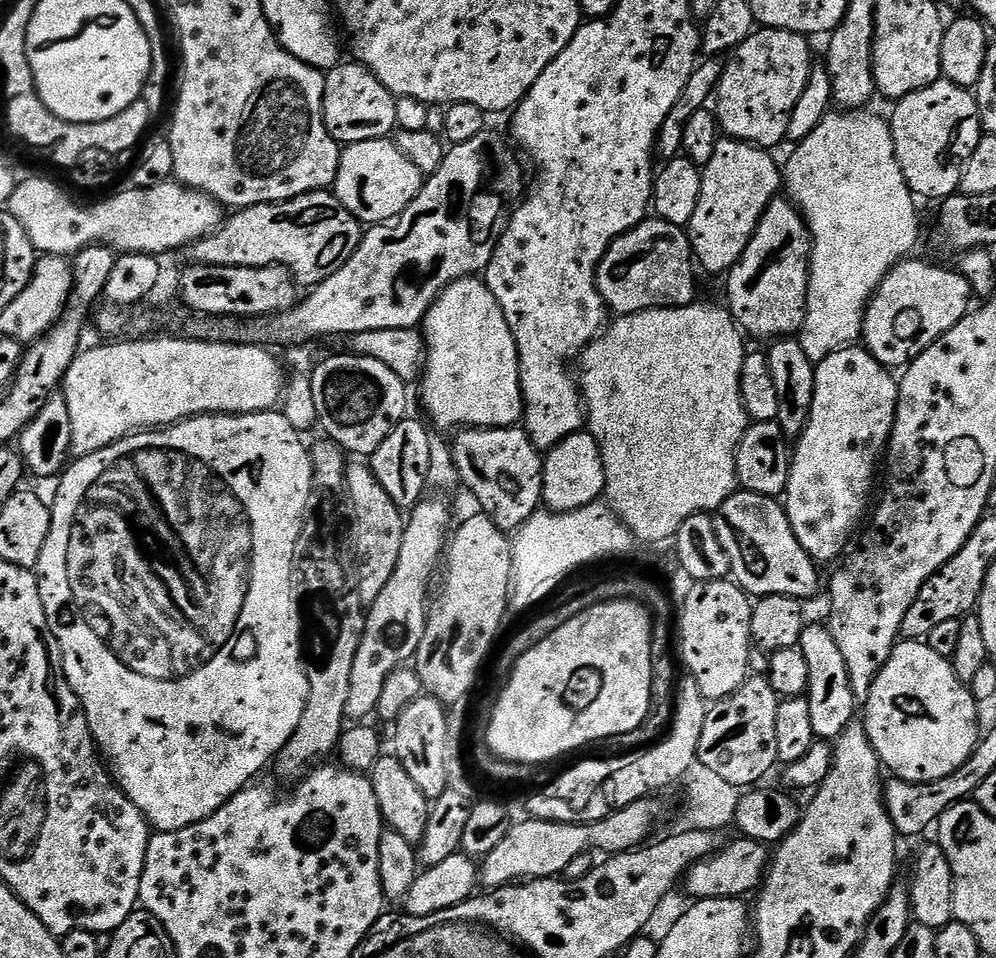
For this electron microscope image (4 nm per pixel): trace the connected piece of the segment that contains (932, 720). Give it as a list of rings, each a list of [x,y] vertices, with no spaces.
[[[901,639],[892,649],[886,666],[874,678],[874,686],[870,686],[870,694],[862,704],[864,729],[880,755],[880,763],[885,769],[892,771],[897,780],[914,782],[934,782],[938,778],[946,778],[946,774],[954,774],[954,770],[966,763],[972,751],[980,742],[980,712],[978,702],[972,697],[969,685],[964,684],[956,671],[952,669],[952,661],[942,658],[942,654],[934,654],[926,642]]]

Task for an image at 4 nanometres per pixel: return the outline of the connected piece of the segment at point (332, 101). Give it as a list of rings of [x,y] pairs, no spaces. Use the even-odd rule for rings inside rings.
[[[341,62],[335,68],[327,69],[324,77],[324,121],[328,133],[341,146],[391,137],[396,128],[396,102],[397,97],[362,64]]]

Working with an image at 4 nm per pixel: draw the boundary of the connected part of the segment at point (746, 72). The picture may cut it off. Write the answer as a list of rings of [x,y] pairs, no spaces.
[[[761,27],[731,52],[714,97],[716,120],[727,139],[769,150],[788,140],[790,114],[794,114],[814,67],[808,40],[802,32]]]

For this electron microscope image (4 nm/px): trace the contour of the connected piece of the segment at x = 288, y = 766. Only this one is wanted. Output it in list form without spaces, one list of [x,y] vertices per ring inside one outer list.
[[[345,593],[338,606],[341,609],[340,637],[331,641],[328,650],[330,659],[323,660],[321,664],[315,664],[313,668],[308,669],[310,694],[306,710],[302,710],[302,722],[298,722],[298,730],[294,730],[290,742],[286,742],[278,757],[279,764],[281,763],[280,772],[284,776],[303,777],[309,766],[319,765],[331,752],[337,751],[340,737],[344,734],[346,698],[350,698],[350,676],[354,667],[354,656],[358,653],[359,643],[362,642],[367,618],[366,605],[355,593]]]

